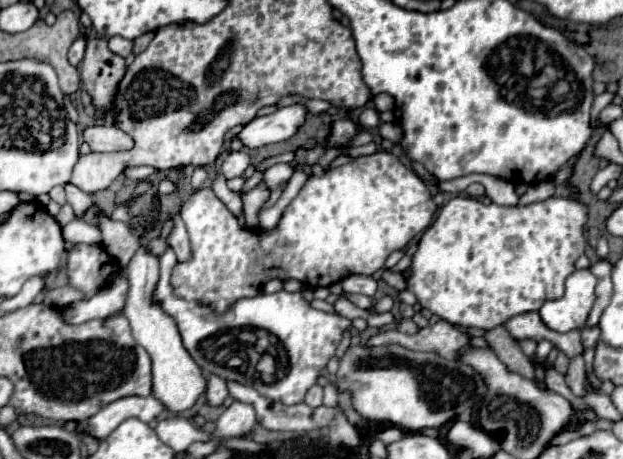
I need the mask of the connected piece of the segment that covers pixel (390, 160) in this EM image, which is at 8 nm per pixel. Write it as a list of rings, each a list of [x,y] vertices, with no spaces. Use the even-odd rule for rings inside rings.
[[[375,152],[371,156],[359,156],[357,160],[327,170],[325,176],[309,178],[297,198],[285,208],[275,230],[249,230],[239,228],[237,218],[225,208],[225,204],[215,196],[211,188],[201,188],[187,198],[181,208],[181,218],[187,226],[193,260],[177,264],[173,268],[171,284],[175,294],[185,300],[197,300],[211,304],[217,310],[225,310],[239,298],[257,296],[261,286],[271,278],[295,278],[311,286],[329,286],[351,274],[373,274],[385,266],[391,252],[403,250],[409,240],[421,234],[437,212],[437,204],[423,180],[411,172],[399,158],[391,152]]]

